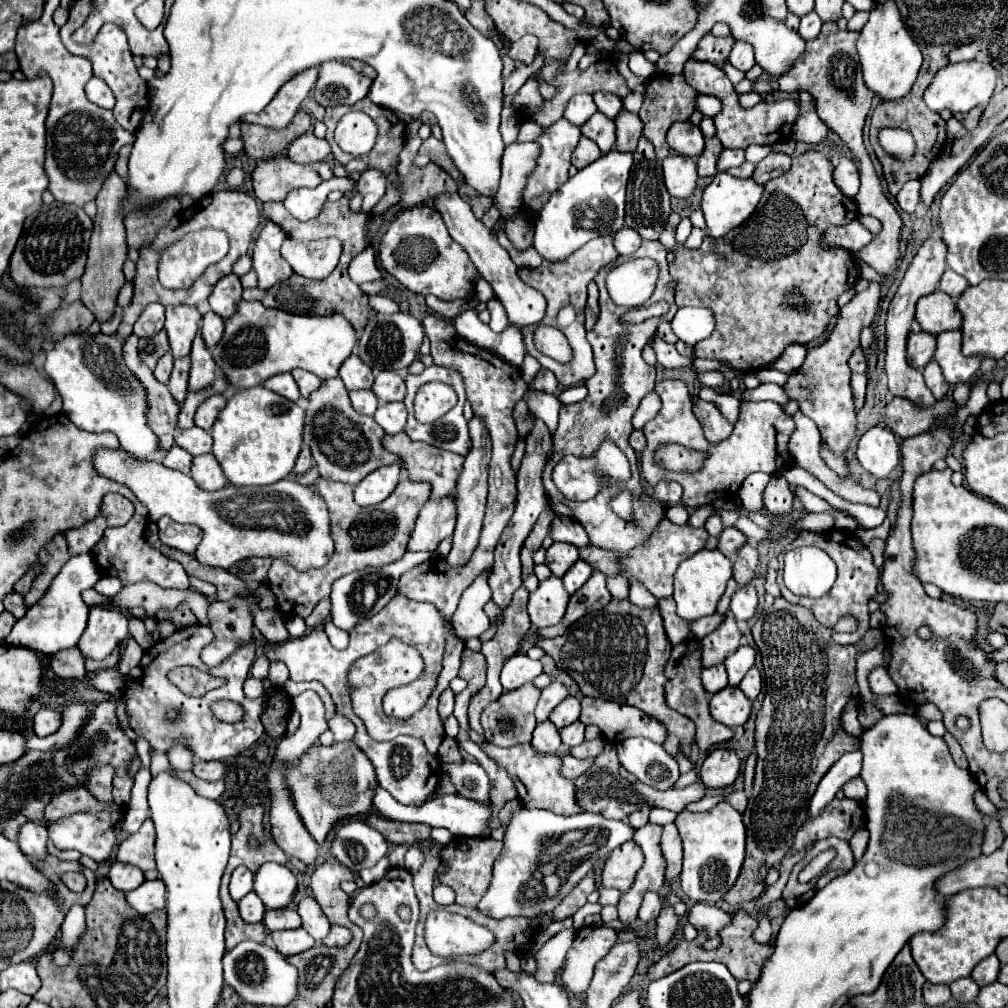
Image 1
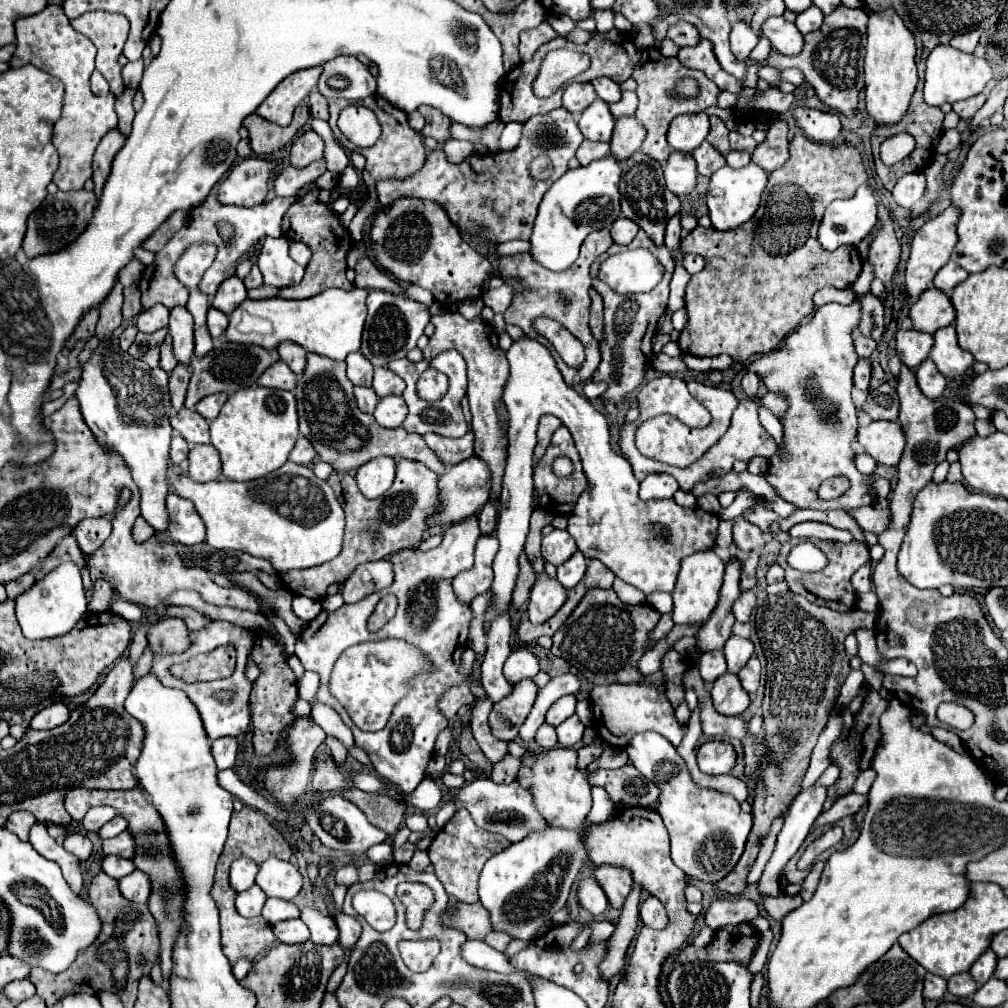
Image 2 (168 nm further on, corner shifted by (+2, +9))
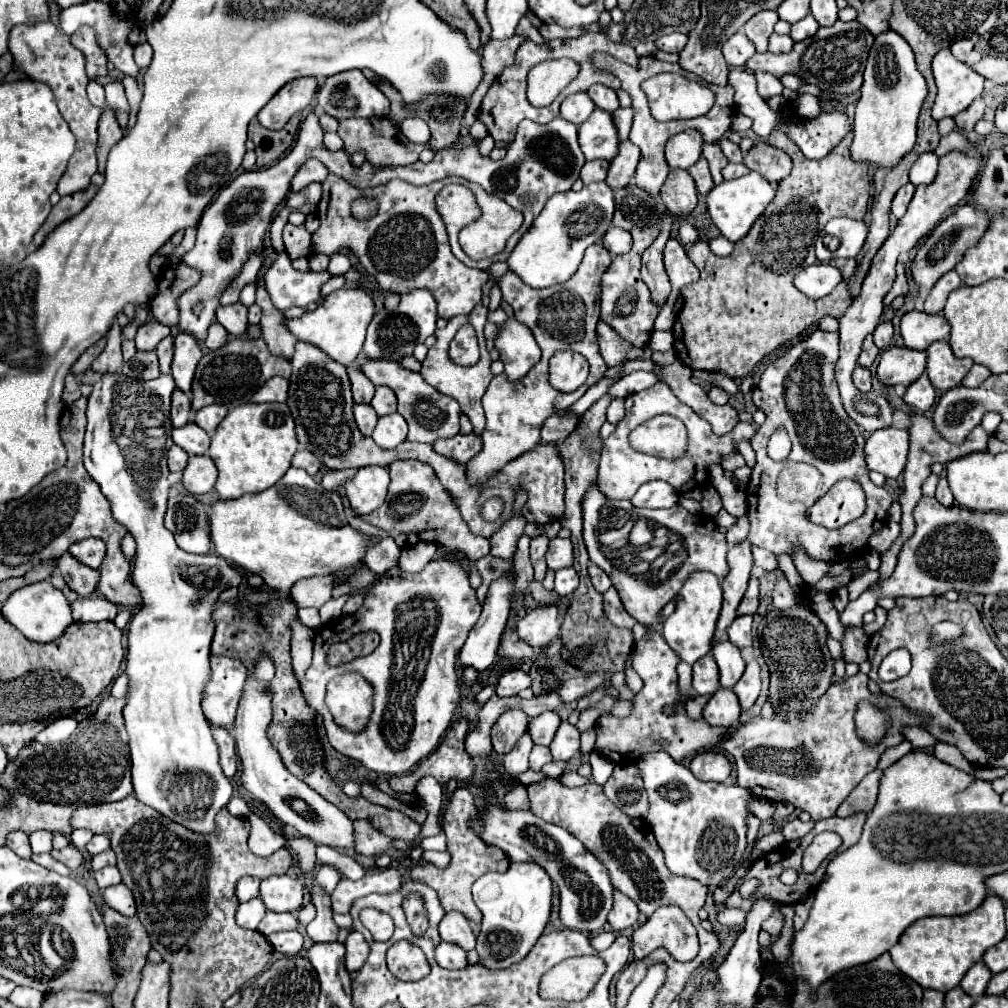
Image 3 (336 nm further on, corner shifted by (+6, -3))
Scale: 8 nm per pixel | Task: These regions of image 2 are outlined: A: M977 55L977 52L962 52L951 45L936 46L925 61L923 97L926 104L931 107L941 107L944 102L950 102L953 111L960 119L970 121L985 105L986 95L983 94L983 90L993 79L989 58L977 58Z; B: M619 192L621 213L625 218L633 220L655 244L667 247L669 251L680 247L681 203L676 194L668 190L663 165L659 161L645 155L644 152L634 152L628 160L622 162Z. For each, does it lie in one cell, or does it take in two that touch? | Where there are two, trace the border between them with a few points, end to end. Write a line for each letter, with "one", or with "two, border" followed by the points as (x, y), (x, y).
A: two, border (982, 93), (967, 98), (952, 103)
B: two, border (679, 213), (676, 213), (666, 224), (663, 234), (663, 245)

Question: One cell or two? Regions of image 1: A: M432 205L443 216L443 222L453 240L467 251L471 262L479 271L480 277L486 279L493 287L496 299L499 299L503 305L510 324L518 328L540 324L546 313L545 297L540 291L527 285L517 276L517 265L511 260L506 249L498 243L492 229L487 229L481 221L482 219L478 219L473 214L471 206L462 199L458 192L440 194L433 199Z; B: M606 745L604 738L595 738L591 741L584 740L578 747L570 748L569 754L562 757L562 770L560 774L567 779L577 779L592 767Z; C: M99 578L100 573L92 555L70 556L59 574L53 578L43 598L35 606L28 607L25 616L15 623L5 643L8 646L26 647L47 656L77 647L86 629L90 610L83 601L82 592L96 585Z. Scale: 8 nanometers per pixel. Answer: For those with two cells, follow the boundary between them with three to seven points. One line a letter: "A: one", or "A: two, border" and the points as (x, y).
A: one
B: two, border (569, 754), (577, 758), (586, 758), (588, 756), (594, 758)
C: one

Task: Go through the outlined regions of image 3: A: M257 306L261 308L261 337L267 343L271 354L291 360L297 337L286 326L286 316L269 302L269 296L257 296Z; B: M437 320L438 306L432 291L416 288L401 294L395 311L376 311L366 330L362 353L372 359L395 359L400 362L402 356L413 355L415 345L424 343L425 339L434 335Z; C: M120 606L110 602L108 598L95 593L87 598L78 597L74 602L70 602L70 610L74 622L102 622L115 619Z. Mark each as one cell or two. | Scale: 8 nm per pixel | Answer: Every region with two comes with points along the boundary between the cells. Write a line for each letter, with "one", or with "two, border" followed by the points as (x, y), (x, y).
A: one
B: one
C: one

